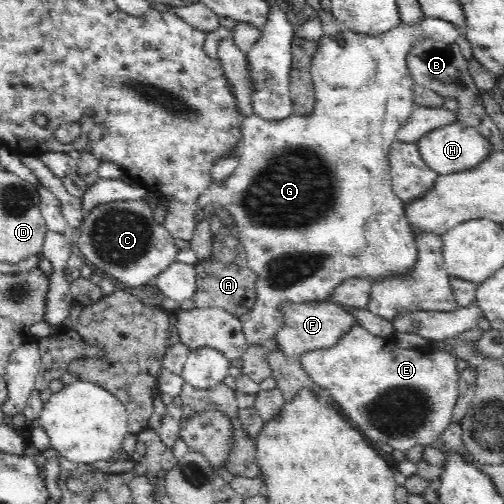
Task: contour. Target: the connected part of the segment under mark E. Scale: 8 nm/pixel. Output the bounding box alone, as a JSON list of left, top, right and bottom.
[298,324,459,452]

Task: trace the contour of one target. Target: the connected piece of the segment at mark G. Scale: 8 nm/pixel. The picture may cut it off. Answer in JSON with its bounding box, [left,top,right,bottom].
[196,18,464,345]

